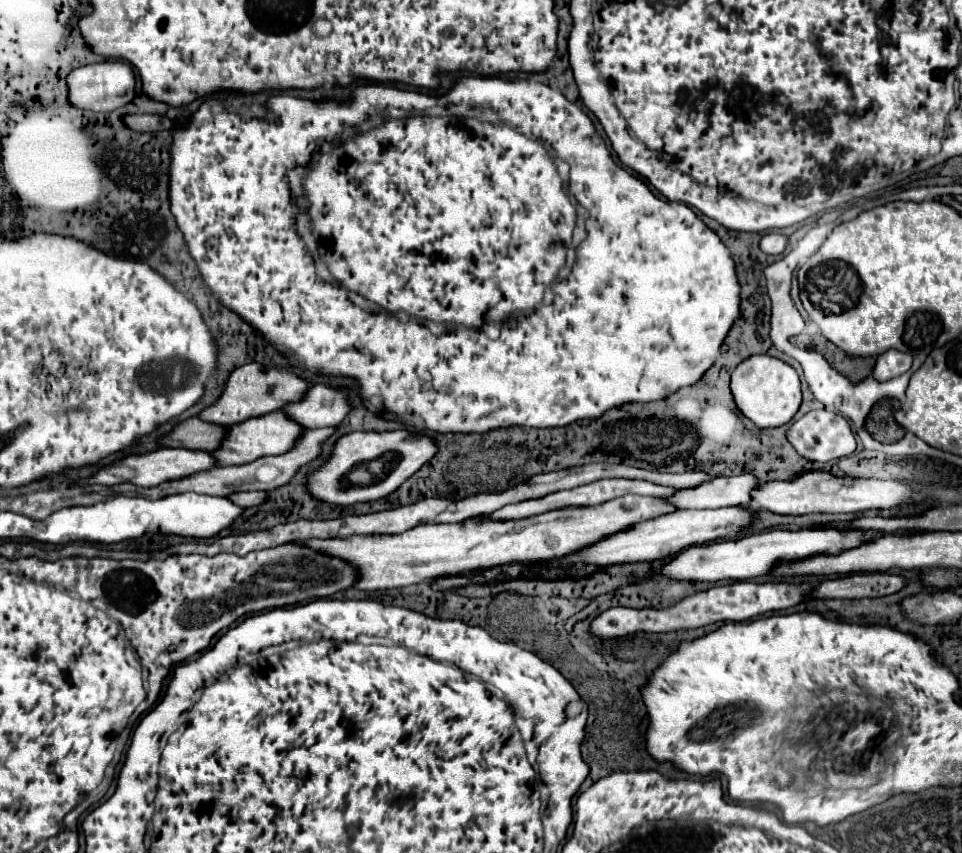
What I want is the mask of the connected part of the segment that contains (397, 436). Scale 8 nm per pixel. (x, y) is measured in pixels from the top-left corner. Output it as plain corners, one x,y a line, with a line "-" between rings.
410,430
396,432
352,432
336,442
332,458
308,478
308,488
314,498
350,506
356,502
370,502
392,494
404,480
408,480
422,464
438,452
436,440
426,434

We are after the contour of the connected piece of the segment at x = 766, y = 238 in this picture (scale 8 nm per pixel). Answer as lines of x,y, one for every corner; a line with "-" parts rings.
770,232
770,234
764,234
762,240
760,240
760,248
764,254
782,254
784,248
788,244
788,238
782,236
782,234
776,234
776,232

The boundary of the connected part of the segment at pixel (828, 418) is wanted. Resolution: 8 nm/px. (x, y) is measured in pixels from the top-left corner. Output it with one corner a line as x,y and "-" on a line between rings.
812,410
796,420
788,432
788,442
796,452
812,462
842,458
842,448
856,448
848,422
830,410

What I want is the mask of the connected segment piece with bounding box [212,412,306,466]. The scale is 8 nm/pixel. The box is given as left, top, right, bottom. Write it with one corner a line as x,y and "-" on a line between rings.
272,412
272,414
260,416
260,418
252,418
248,422
242,422
240,426
232,426
232,438
228,438
228,442
224,442
224,446
220,446
220,450
216,450
212,454
216,454
216,460
220,462
220,466
248,464
248,462
254,462
262,456
286,454
302,438
304,430
306,428
300,426
298,422
294,422
288,414

